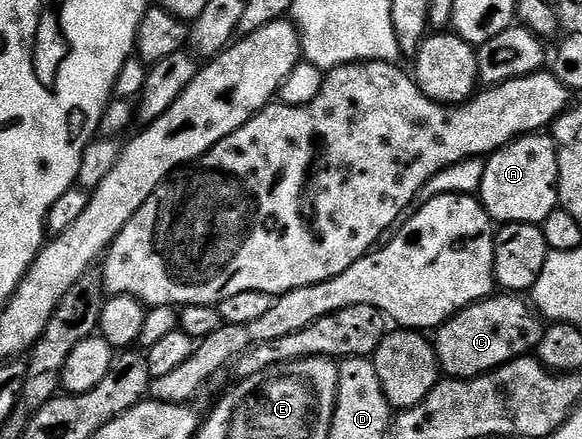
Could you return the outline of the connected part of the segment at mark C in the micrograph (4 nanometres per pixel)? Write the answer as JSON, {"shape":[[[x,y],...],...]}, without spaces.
{"shape":[[[511,293],[492,294],[491,298],[483,299],[480,303],[475,303],[471,307],[457,312],[447,323],[438,328],[433,335],[433,346],[435,358],[439,360],[440,368],[448,376],[457,379],[473,379],[477,375],[486,375],[488,371],[493,371],[496,367],[502,367],[503,364],[510,363],[512,359],[534,352],[539,345],[541,334],[539,323],[541,324],[541,319],[526,302],[523,304],[519,299],[522,298]]]}

